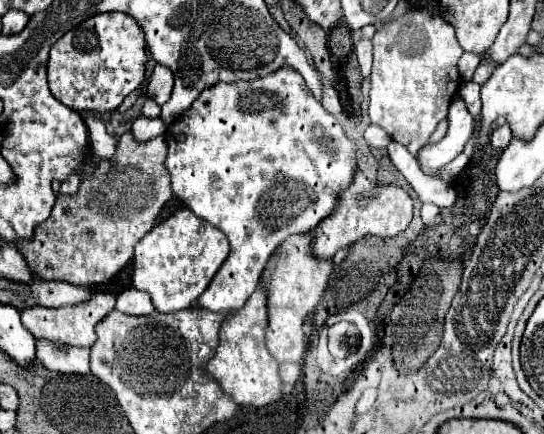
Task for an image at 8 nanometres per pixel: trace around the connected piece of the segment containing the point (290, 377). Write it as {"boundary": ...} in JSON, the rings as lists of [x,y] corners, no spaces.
{"boundary":[[[283,363],[283,365],[279,367],[279,375],[281,375],[281,379],[283,379],[285,383],[295,385],[295,381],[297,381],[299,375],[301,375],[301,365],[299,365],[299,363]]]}

